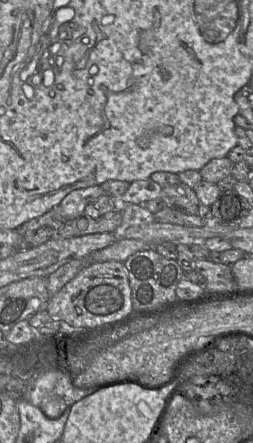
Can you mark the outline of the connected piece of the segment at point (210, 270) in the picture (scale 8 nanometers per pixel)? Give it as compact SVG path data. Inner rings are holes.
M196 259L195 270L206 279L209 296L215 297L235 291L235 280L232 268L223 263L214 263L208 259Z

